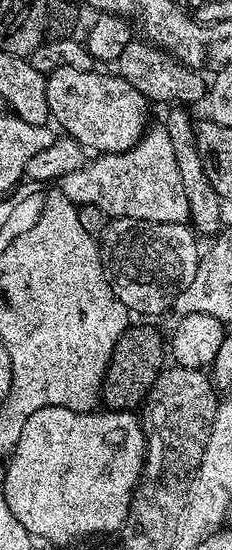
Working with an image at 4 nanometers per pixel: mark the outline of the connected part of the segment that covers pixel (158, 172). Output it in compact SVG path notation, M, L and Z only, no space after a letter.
M163 127L148 128L143 137L129 151L124 153L104 153L88 160L77 171L60 177L57 187L76 207L92 205L107 214L108 218L128 217L153 223L184 223L190 215L189 200L186 199L184 184L181 183L177 169L176 156L173 155L172 140Z

